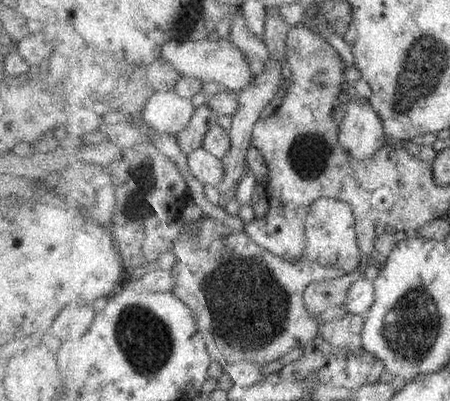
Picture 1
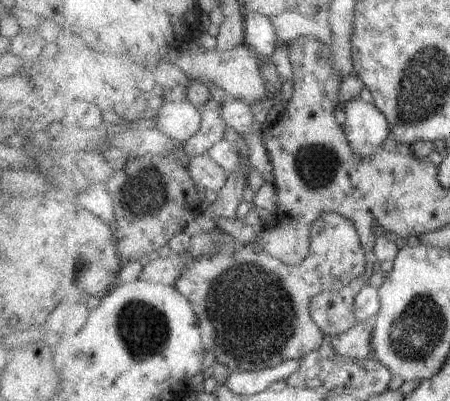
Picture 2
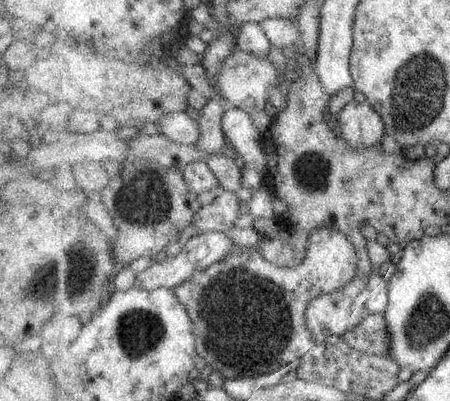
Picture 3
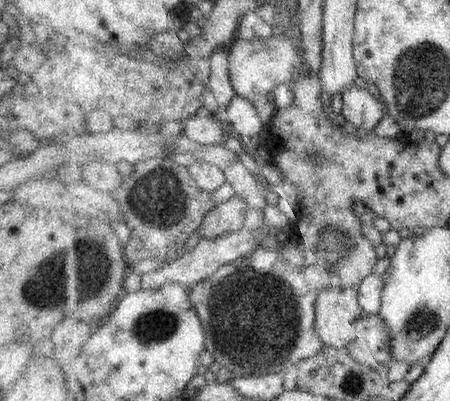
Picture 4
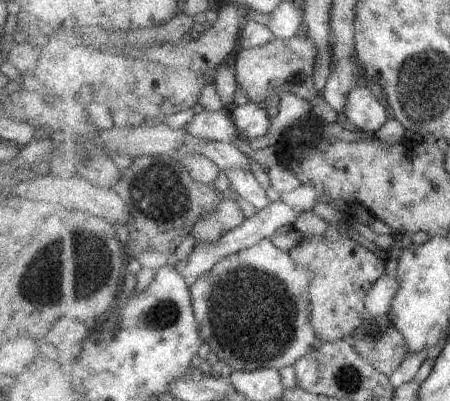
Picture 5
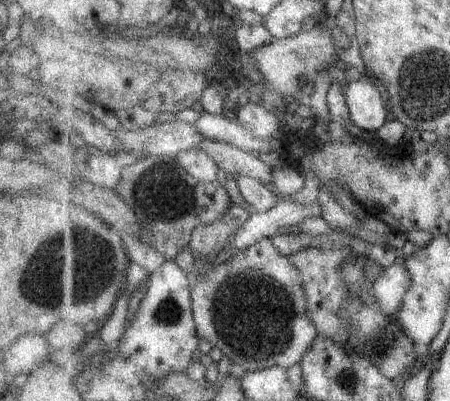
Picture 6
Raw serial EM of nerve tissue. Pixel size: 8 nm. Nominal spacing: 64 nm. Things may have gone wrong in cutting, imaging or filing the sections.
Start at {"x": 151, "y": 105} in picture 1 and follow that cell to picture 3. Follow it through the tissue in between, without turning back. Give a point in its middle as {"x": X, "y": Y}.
{"x": 180, "y": 127}

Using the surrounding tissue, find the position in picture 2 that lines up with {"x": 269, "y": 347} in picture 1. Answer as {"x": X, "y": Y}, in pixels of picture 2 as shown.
{"x": 274, "y": 355}

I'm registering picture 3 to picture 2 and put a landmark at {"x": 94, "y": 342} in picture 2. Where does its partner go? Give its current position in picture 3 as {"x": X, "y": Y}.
{"x": 88, "y": 348}

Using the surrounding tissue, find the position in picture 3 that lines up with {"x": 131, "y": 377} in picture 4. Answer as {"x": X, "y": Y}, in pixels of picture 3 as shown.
{"x": 121, "y": 377}

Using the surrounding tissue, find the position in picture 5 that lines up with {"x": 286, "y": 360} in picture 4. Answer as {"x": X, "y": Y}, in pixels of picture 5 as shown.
{"x": 282, "y": 354}

